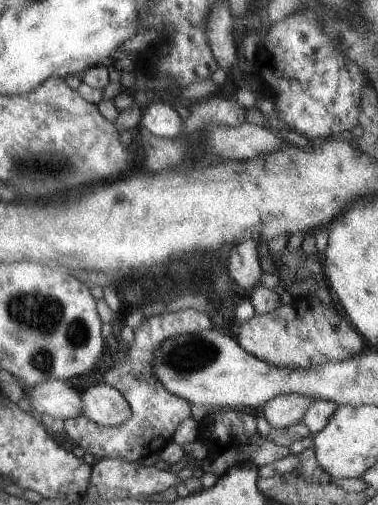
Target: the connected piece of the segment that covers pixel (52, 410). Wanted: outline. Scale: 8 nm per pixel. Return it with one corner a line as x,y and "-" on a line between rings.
49,379
27,390
26,397
37,416
43,413
54,419
74,419
83,415
82,397
64,380

